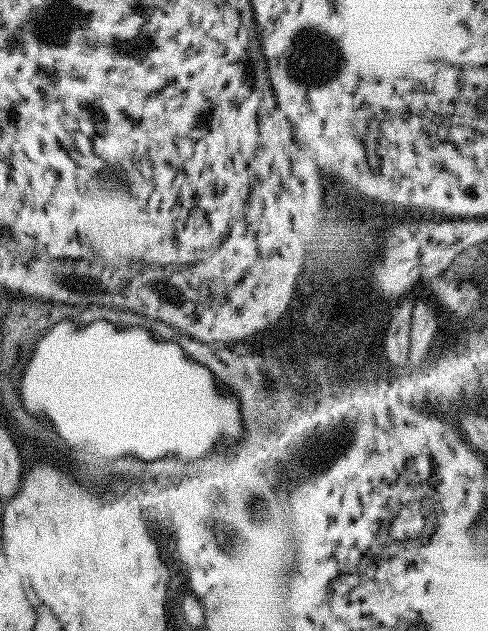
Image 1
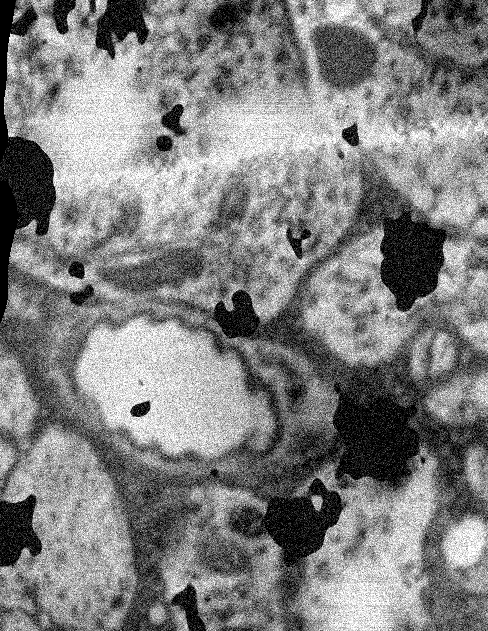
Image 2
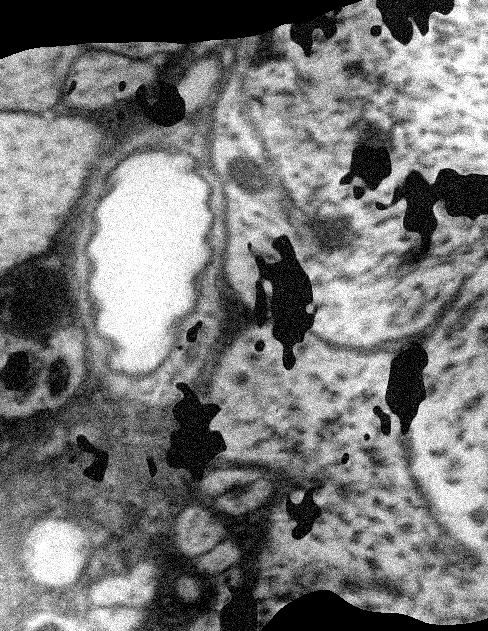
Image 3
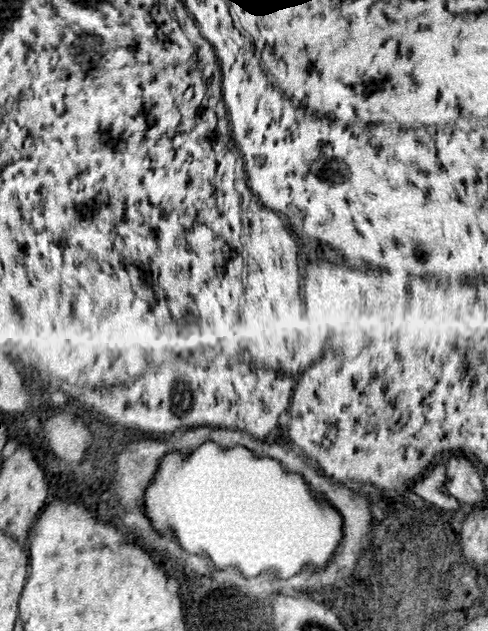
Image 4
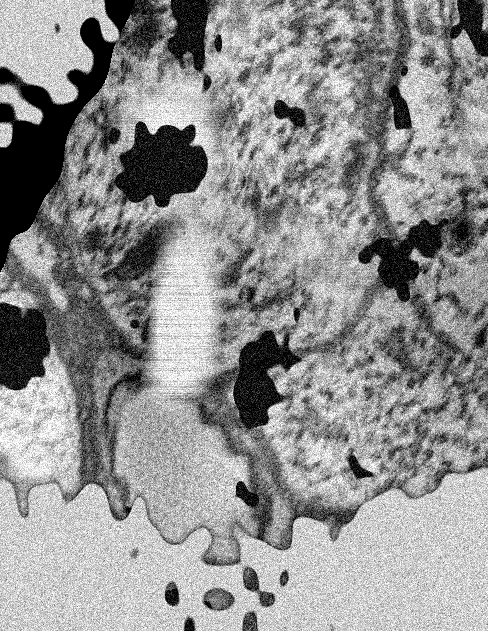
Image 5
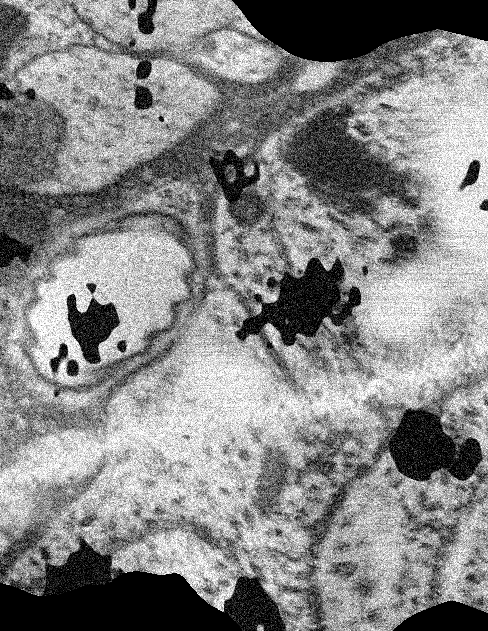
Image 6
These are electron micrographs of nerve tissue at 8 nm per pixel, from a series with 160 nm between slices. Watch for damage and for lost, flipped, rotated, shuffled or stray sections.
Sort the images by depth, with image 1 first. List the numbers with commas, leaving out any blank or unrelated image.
1, 2, 3, 4, 5, 6

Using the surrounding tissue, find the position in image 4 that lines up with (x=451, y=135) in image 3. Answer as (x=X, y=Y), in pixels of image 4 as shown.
(x=128, y=185)

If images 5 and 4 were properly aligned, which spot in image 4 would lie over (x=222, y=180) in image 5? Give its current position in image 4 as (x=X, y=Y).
(x=126, y=248)

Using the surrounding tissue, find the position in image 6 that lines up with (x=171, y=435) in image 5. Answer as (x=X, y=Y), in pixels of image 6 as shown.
(x=159, y=261)

